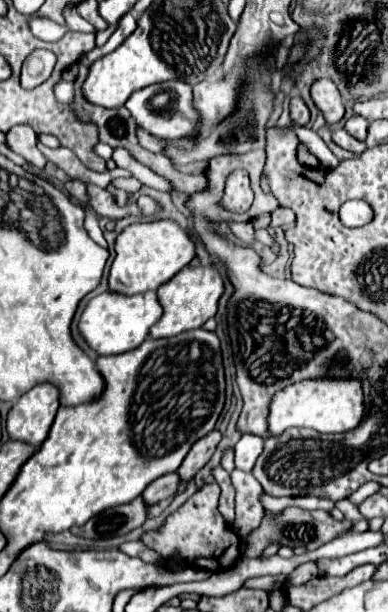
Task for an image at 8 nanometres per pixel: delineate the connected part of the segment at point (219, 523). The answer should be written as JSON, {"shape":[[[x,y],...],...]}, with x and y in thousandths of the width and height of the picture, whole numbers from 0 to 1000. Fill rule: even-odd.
{"shape":[[[559,789],[528,791],[495,814],[485,814],[448,840],[438,840],[428,846],[428,853],[412,866],[376,869],[366,876],[366,886],[381,895],[402,899],[428,915],[448,902],[459,902],[485,922],[515,925],[541,935],[593,928],[598,918],[608,918],[608,912],[619,908],[619,882],[598,863],[582,863],[588,856],[577,853],[572,840],[562,837],[567,806],[570,801]]]}

